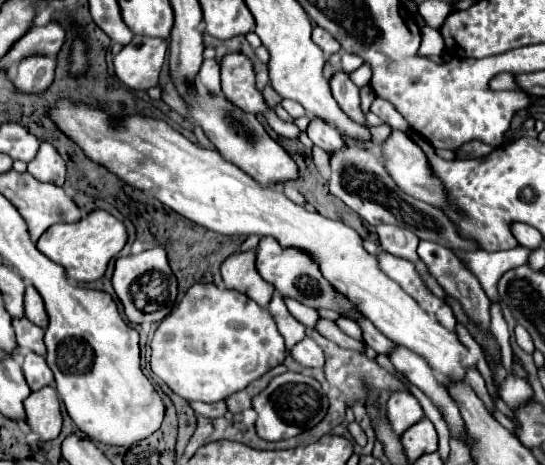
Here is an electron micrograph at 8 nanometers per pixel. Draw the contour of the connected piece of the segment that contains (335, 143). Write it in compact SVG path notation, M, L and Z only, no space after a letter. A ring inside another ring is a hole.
M311 119L311 125L307 127L307 135L317 147L325 149L329 155L335 153L337 149L345 147L343 137L333 127L329 127L325 121L321 121L321 119Z

